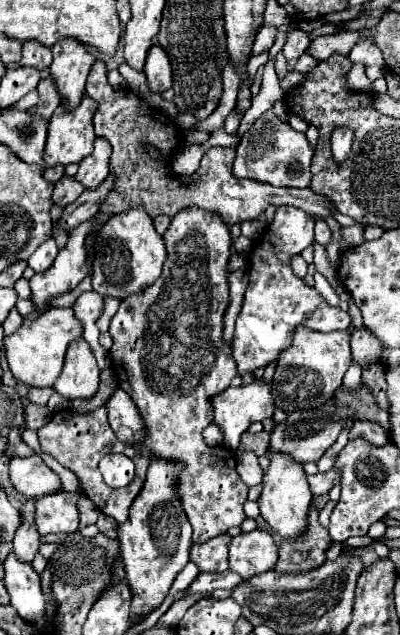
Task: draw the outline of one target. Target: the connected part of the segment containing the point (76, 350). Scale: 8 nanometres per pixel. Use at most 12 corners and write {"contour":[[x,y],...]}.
{"contour":[[85,339],[71,343],[53,389],[91,399],[99,367]]}

